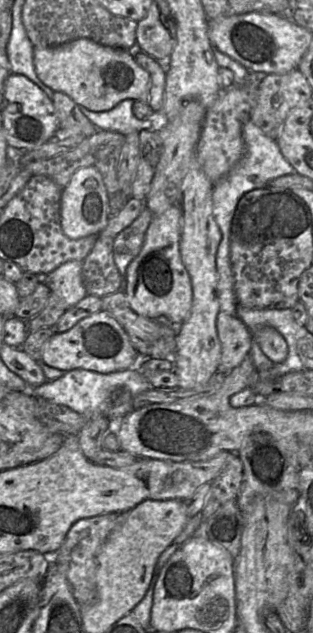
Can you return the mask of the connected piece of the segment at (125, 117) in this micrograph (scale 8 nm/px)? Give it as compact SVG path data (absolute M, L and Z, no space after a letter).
M125 99L114 108L107 111L95 112L80 106L81 112L99 129L128 135L142 129L154 131L153 121L149 118L138 119L132 112L135 100Z

